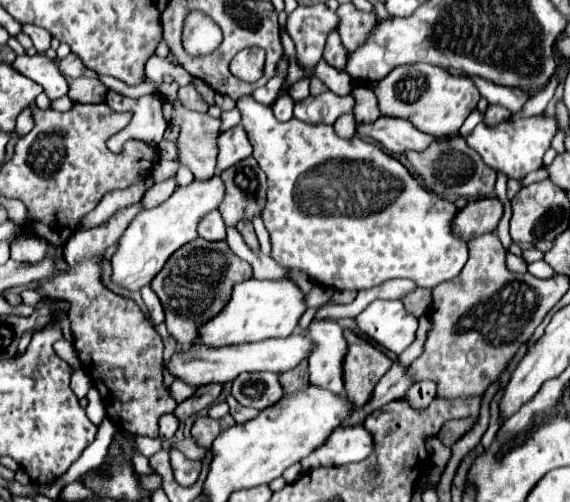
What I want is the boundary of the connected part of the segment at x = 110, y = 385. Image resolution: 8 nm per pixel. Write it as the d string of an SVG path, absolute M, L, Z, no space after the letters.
M138 203L118 211L114 215L114 219L110 219L106 225L100 225L96 229L90 231L76 231L76 235L70 237L70 241L66 243L66 263L68 269L62 271L58 277L46 281L44 285L40 285L36 291L48 299L62 299L70 305L68 309L68 319L70 319L70 329L74 335L74 349L78 351L78 359L82 363L82 371L90 375L92 385L100 391L104 405L106 405L106 415L108 419L112 419L112 423L128 433L134 435L144 435L144 437L158 437L158 419L164 413L172 413L174 407L178 405L170 391L164 385L164 377L162 377L162 339L156 333L156 329L152 327L148 318L145 316L138 305L132 299L120 297L114 291L110 291L104 281L102 281L102 261L104 261L104 253L106 249L120 239L122 231L128 227L128 223L132 221L132 217L140 211Z

